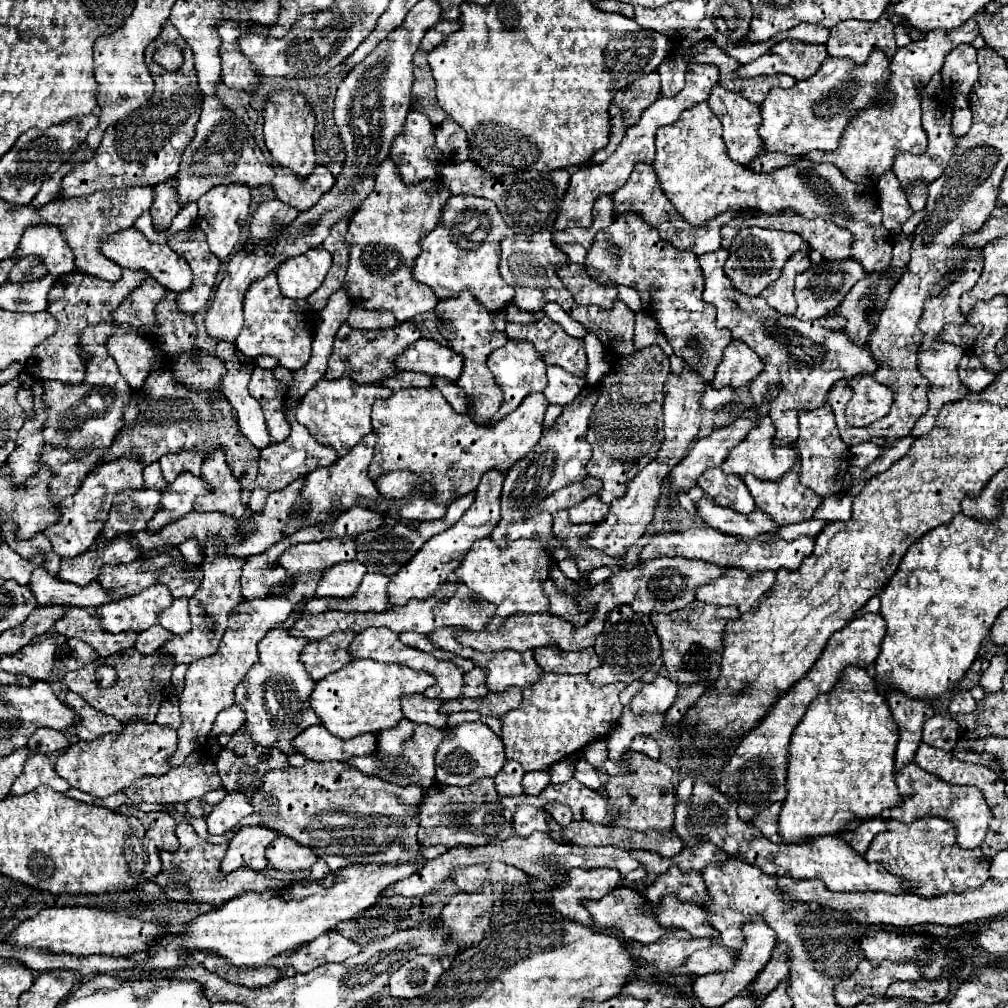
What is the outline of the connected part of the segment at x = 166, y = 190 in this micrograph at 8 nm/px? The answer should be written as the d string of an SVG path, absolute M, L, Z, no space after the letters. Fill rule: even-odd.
M172 178L154 186L154 204L150 208L150 214L152 214L152 222L154 222L156 232L166 232L172 224L172 218L182 208L184 208L184 204L180 204L180 200L178 200Z

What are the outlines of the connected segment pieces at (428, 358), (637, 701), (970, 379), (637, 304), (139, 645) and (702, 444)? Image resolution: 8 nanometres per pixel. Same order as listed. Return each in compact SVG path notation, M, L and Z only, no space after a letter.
M420 338L412 346L408 346L398 358L398 370L412 370L422 372L428 376L442 376L448 380L456 380L460 376L460 358L452 354L446 346L440 346L436 340Z
M656 676L650 684L646 684L630 702L634 714L646 712L666 712L678 694L678 684L666 676Z
M966 354L966 356L960 360L958 372L960 372L962 384L964 384L972 394L982 392L982 390L994 380L994 374L988 372L988 370L984 370L984 366L980 366L980 360L974 358L974 354Z
M618 286L618 299L624 302L635 313L643 309L640 294L637 290L626 286Z
M152 626L144 632L138 634L138 642L136 642L136 650L140 654L150 655L160 648L160 642L164 642L166 638L174 636L172 632L166 632L162 626Z
M738 418L732 426L724 430L714 430L710 436L698 440L690 454L670 472L672 478L672 492L678 494L678 490L688 490L696 486L698 476L712 466L720 466L726 458L728 452L744 438L748 430L752 430L752 420L748 418Z

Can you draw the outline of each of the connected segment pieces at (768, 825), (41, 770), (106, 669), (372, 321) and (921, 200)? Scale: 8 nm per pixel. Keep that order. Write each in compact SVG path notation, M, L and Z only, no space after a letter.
M774 802L752 820L752 824L758 826L762 830L762 834L766 838L770 838L772 842L776 842L776 844L782 842L782 836L778 832L778 814L780 814L780 810L782 810L782 802Z
M32 754L22 770L22 774L18 776L18 780L12 786L10 794L26 794L36 790L36 786L40 784L50 784L56 792L66 792L70 786L68 782L64 782L64 778L60 778L50 762L48 756L44 754Z
M106 664L100 666L98 676L100 676L100 688L108 688L108 686L112 686L114 680L116 680L116 672L114 672L114 668L112 668L112 666L106 666Z
M354 306L348 316L348 326L362 328L362 330L382 330L398 324L400 322L388 310L360 310L358 306Z
M916 182L916 186L912 186L910 190L906 190L906 194L908 194L908 204L910 204L912 212L920 212L926 206L928 184L926 182Z

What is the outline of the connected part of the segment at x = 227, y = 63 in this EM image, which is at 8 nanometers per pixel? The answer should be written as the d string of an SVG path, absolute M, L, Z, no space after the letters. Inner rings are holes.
M224 22L224 26L220 26L220 36L222 36L220 56L224 60L222 82L228 88L254 94L258 90L258 86L262 84L262 74L252 66L252 62L242 54L240 46L238 46L238 38L242 36L240 24Z

